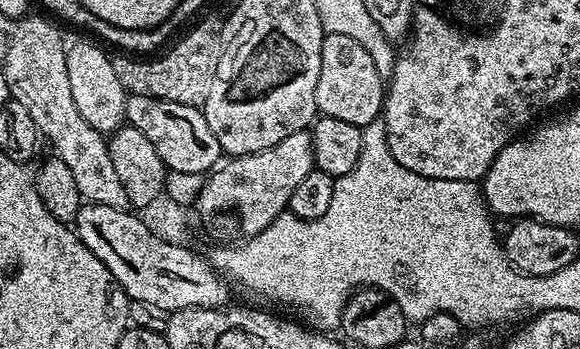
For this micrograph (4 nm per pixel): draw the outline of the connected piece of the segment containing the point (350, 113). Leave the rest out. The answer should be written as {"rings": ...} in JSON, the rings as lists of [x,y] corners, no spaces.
{"rings":[[[326,33],[321,48],[319,83],[315,87],[317,112],[322,117],[343,119],[343,123],[370,125],[382,114],[387,92],[386,82],[375,68],[375,59],[367,55],[367,47],[351,35]]]}

